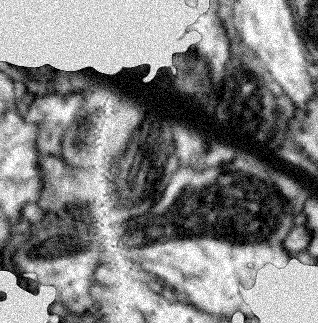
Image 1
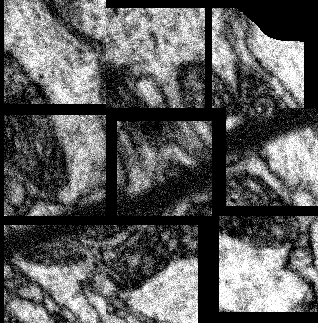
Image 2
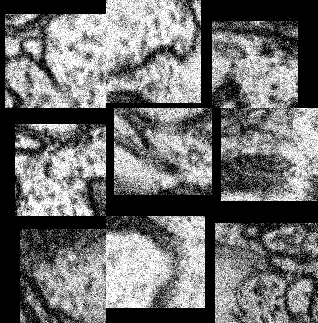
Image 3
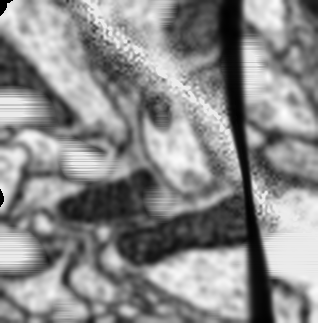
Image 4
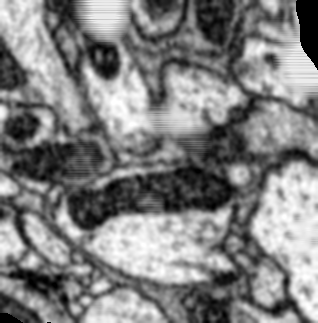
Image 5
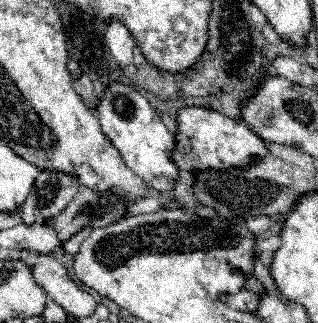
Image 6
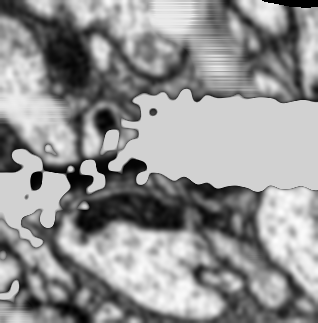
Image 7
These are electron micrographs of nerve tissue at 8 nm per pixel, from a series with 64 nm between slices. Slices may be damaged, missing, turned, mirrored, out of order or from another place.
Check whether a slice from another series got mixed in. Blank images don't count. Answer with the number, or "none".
3

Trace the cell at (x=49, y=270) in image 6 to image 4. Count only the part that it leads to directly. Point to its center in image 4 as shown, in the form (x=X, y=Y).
(x=89, y=281)

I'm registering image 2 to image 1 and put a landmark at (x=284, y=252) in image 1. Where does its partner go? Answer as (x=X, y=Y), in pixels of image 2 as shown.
(x=299, y=265)

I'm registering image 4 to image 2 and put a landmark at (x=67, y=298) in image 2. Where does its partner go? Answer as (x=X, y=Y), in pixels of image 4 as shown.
(x=56, y=303)

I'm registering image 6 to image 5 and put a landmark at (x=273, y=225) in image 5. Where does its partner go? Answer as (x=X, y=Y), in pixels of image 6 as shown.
(x=301, y=272)

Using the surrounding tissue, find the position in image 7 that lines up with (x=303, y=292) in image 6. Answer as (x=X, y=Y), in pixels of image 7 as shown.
(x=292, y=258)

